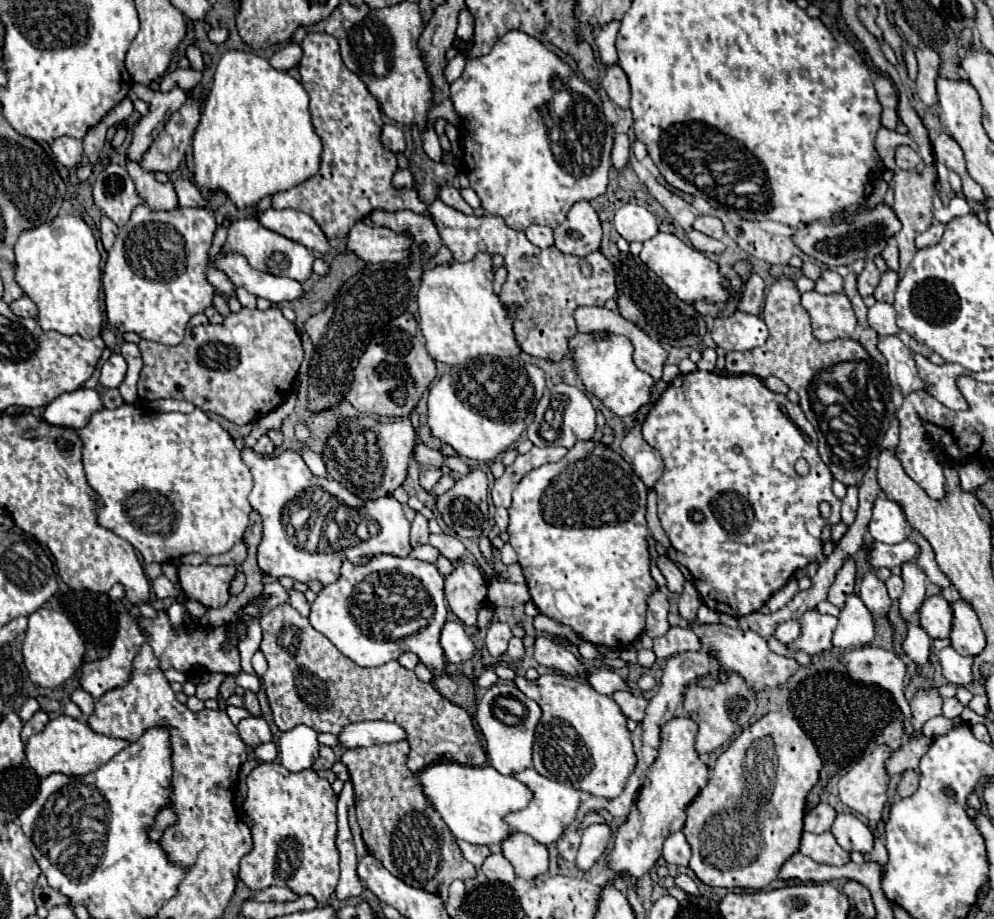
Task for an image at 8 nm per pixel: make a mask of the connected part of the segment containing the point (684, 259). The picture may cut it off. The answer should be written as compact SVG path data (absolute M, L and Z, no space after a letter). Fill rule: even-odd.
M657 233L653 239L643 243L641 261L653 269L663 283L683 301L683 303L697 303L697 301L709 301L709 303L725 303L729 299L729 289L725 287L725 277L719 271L719 263L711 261L705 253L697 251L695 247L685 245L679 237L673 233Z

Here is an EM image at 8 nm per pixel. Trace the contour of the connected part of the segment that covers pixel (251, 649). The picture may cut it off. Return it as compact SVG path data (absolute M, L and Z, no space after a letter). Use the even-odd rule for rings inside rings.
M247 617L247 623L249 623L247 631L249 631L249 635L247 635L245 641L241 641L241 643L237 645L239 655L241 655L241 669L243 669L245 673L251 673L251 675L255 673L253 667L251 667L251 657L253 657L253 653L259 649L259 643L261 643L261 627L259 627L257 621L259 621L257 617Z

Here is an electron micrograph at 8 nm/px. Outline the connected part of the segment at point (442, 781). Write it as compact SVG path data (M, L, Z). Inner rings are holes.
M439 761L429 765L419 773L423 793L435 809L441 813L445 825L457 839L463 839L473 845L499 845L507 835L513 835L513 829L503 821L511 811L527 807L531 801L531 789L517 781L515 777L505 777L495 771L491 765L471 767L451 761Z

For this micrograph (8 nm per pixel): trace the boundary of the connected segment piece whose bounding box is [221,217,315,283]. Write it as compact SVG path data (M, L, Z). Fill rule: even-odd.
M247 217L247 219L239 219L239 221L233 221L227 229L227 241L225 245L221 247L223 253L235 253L235 255L243 255L247 259L247 263L257 269L257 271L263 271L263 273L271 273L271 275L283 275L283 277L291 277L299 283L303 283L305 279L311 277L311 267L313 267L313 261L315 261L315 255L299 245L299 243L293 243L291 239L275 233L275 231L269 231L265 227L261 227L257 223L255 217Z

